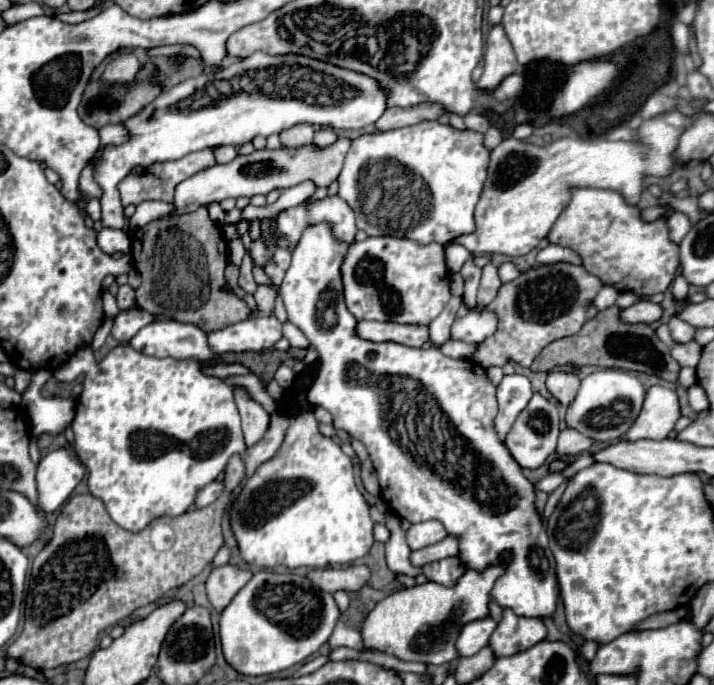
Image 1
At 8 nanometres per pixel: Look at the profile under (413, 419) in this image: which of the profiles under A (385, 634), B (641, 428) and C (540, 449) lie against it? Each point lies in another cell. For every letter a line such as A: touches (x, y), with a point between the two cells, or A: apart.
A: touches (496, 580)
B: apart
C: touches (512, 455)

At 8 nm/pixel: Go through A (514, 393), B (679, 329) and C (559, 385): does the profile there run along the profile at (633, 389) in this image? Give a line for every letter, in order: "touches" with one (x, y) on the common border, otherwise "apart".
A: apart
B: apart
C: touches (576, 393)

